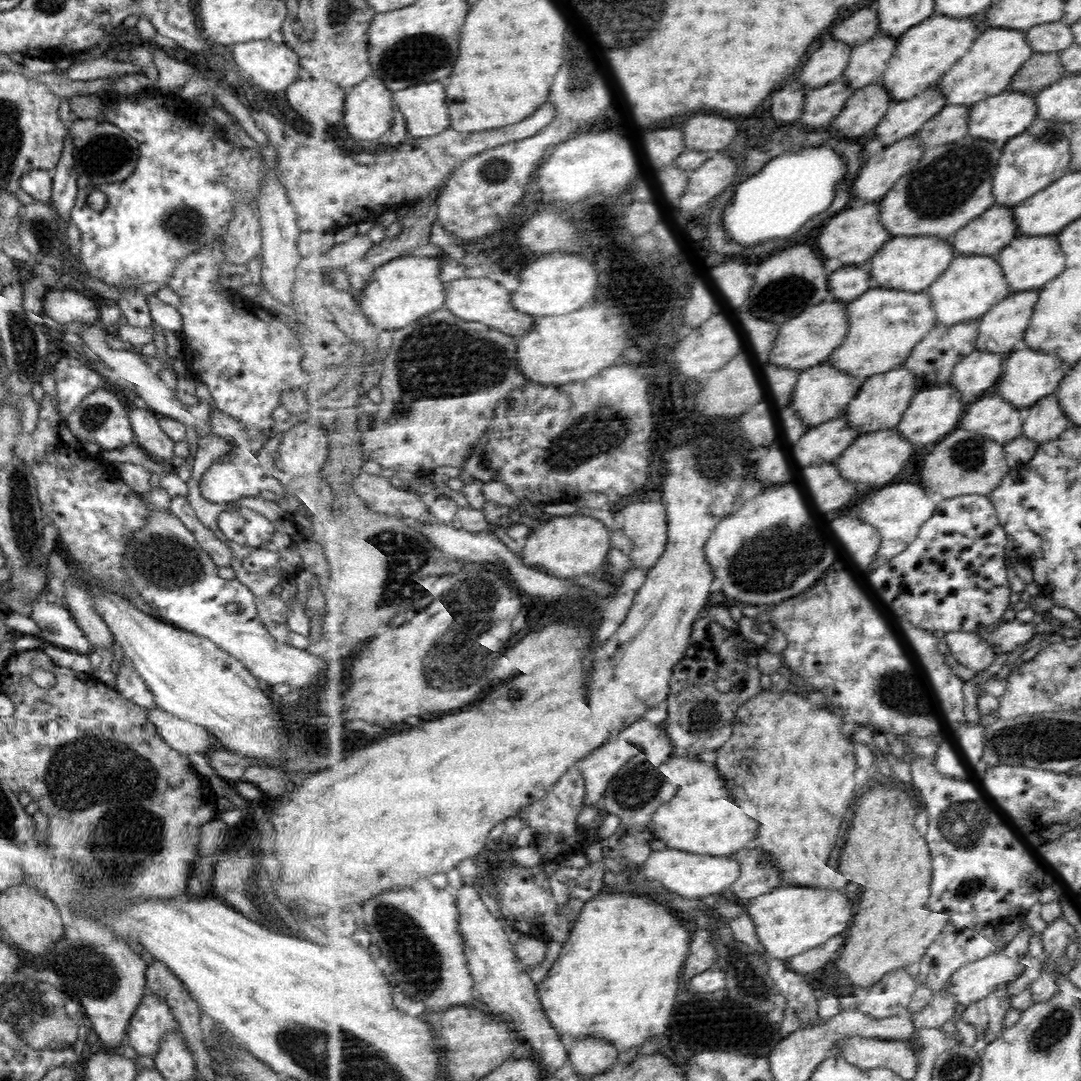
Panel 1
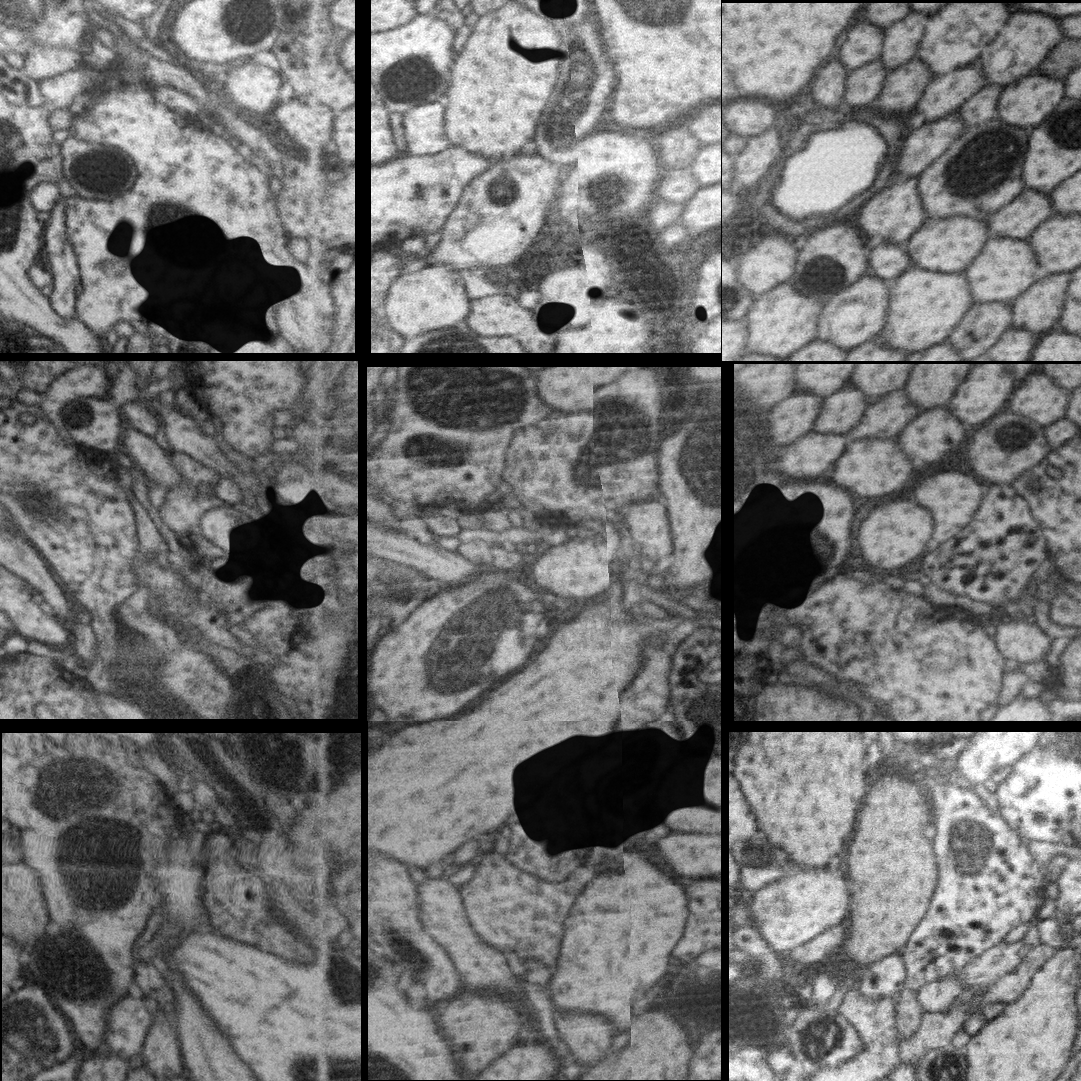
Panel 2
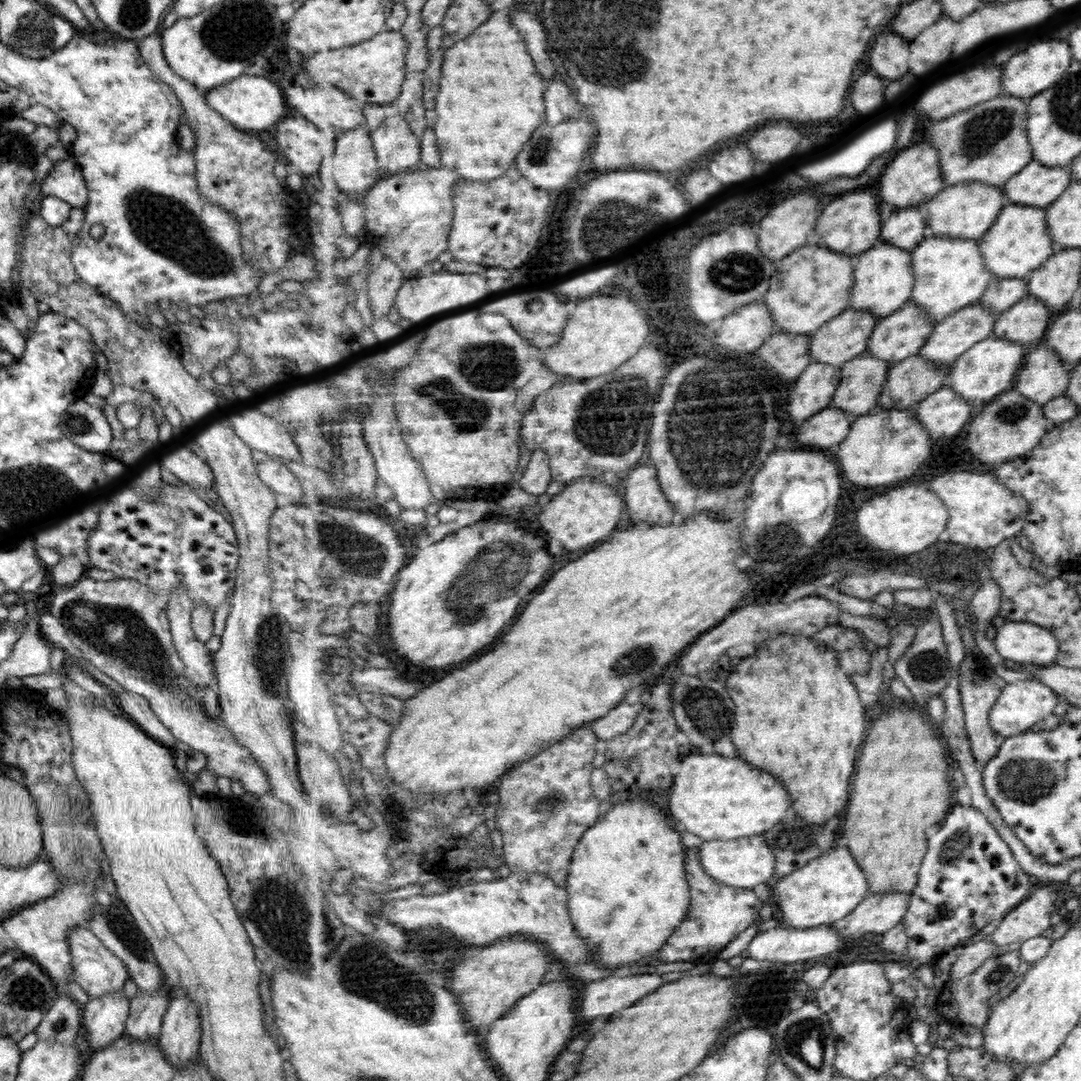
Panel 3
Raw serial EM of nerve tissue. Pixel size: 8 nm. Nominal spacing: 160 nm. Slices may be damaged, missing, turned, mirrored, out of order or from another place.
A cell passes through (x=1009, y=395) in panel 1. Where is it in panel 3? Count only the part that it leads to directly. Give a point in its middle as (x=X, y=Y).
(x=1076, y=335)

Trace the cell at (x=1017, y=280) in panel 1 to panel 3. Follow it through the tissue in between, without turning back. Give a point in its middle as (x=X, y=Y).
(x=1079, y=220)

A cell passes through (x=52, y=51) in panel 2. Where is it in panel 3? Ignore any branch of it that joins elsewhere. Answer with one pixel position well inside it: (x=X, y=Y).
(x=28, y=28)

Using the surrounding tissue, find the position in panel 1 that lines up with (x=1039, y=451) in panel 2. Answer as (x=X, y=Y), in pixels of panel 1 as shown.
(x=1002, y=459)

